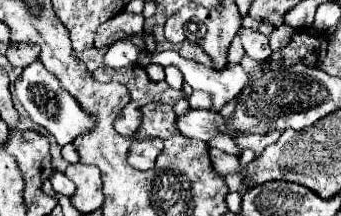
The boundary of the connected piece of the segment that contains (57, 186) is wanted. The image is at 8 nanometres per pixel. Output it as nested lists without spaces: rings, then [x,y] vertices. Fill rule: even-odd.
[[[53,171],[53,175],[51,175],[49,181],[53,183],[53,189],[55,189],[55,191],[65,193],[67,197],[73,195],[73,183],[71,183],[71,181],[61,173],[61,171]]]

